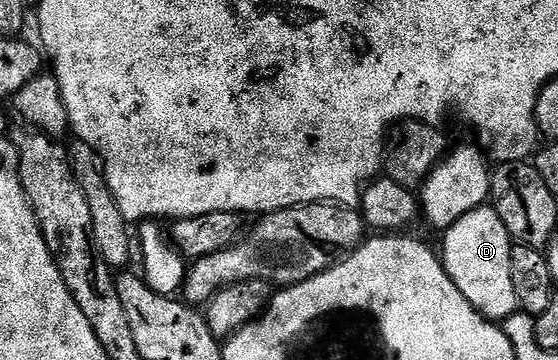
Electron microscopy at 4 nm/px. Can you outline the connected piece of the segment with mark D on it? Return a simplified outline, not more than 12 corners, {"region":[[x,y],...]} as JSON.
{"region":[[490,206],[442,233],[443,269],[488,321],[520,311]]}

